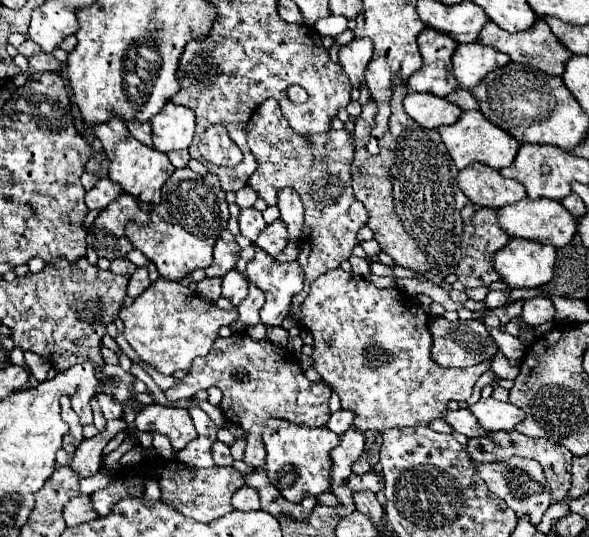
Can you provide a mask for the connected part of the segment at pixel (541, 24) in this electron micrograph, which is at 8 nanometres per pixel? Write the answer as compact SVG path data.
M537 18L535 24L531 26L531 30L515 32L515 34L509 34L509 32L501 30L495 22L487 22L487 26L483 26L483 30L481 30L481 40L483 40L483 44L493 46L495 50L509 54L513 62L523 62L523 64L537 66L545 74L551 74L551 76L561 76L563 70L565 70L567 60L571 58L571 52L565 46L561 46L561 42L555 38L555 34L551 32L549 24L543 18Z

